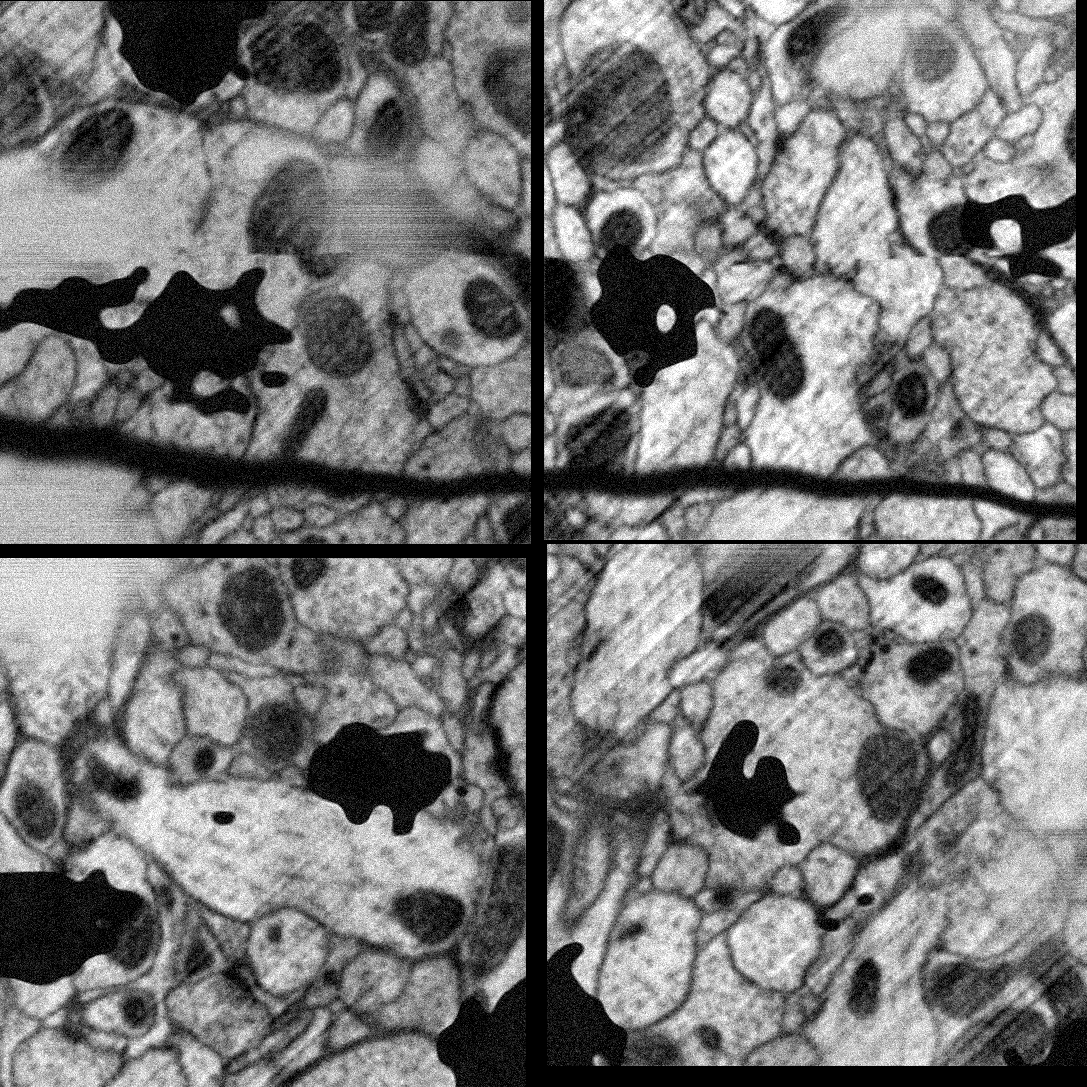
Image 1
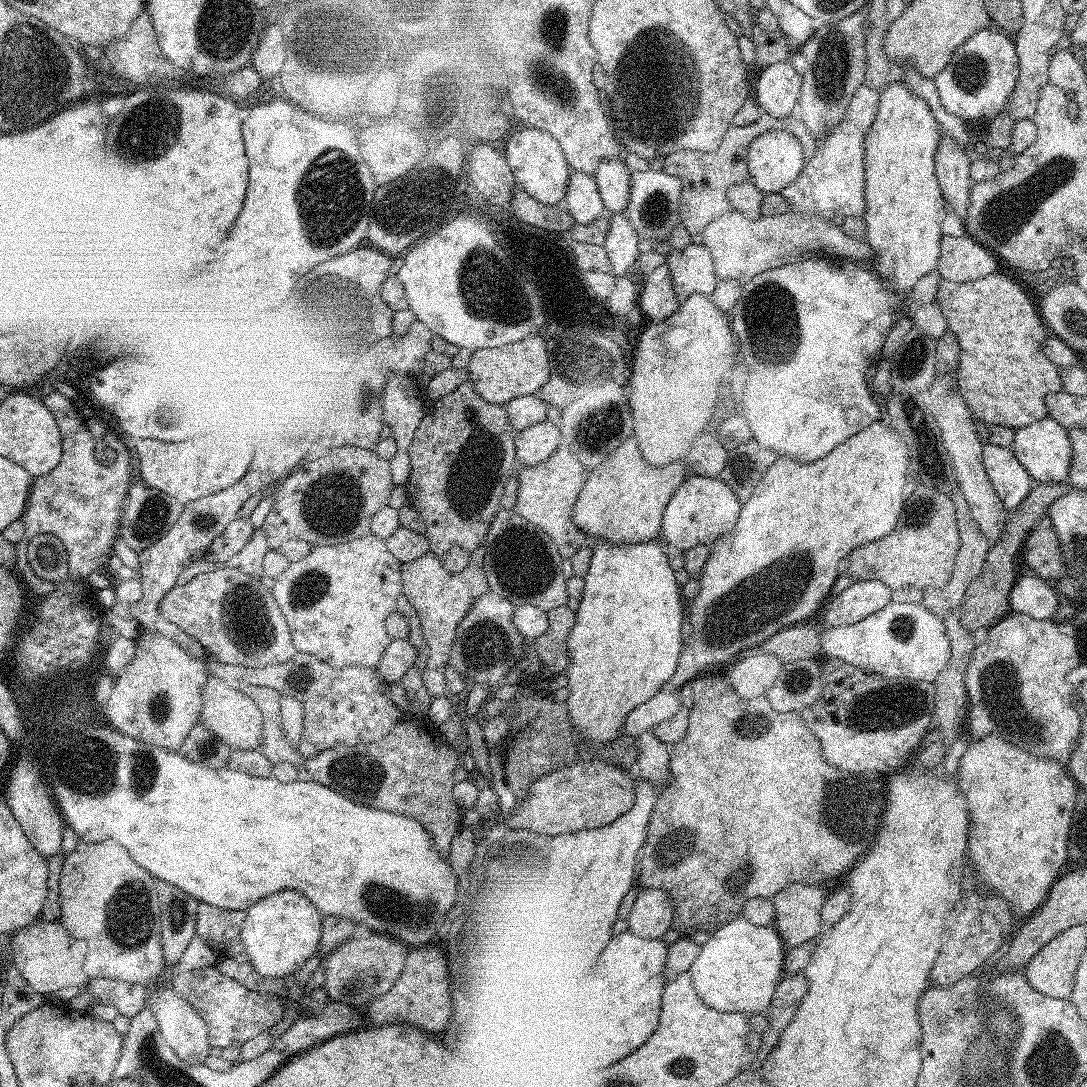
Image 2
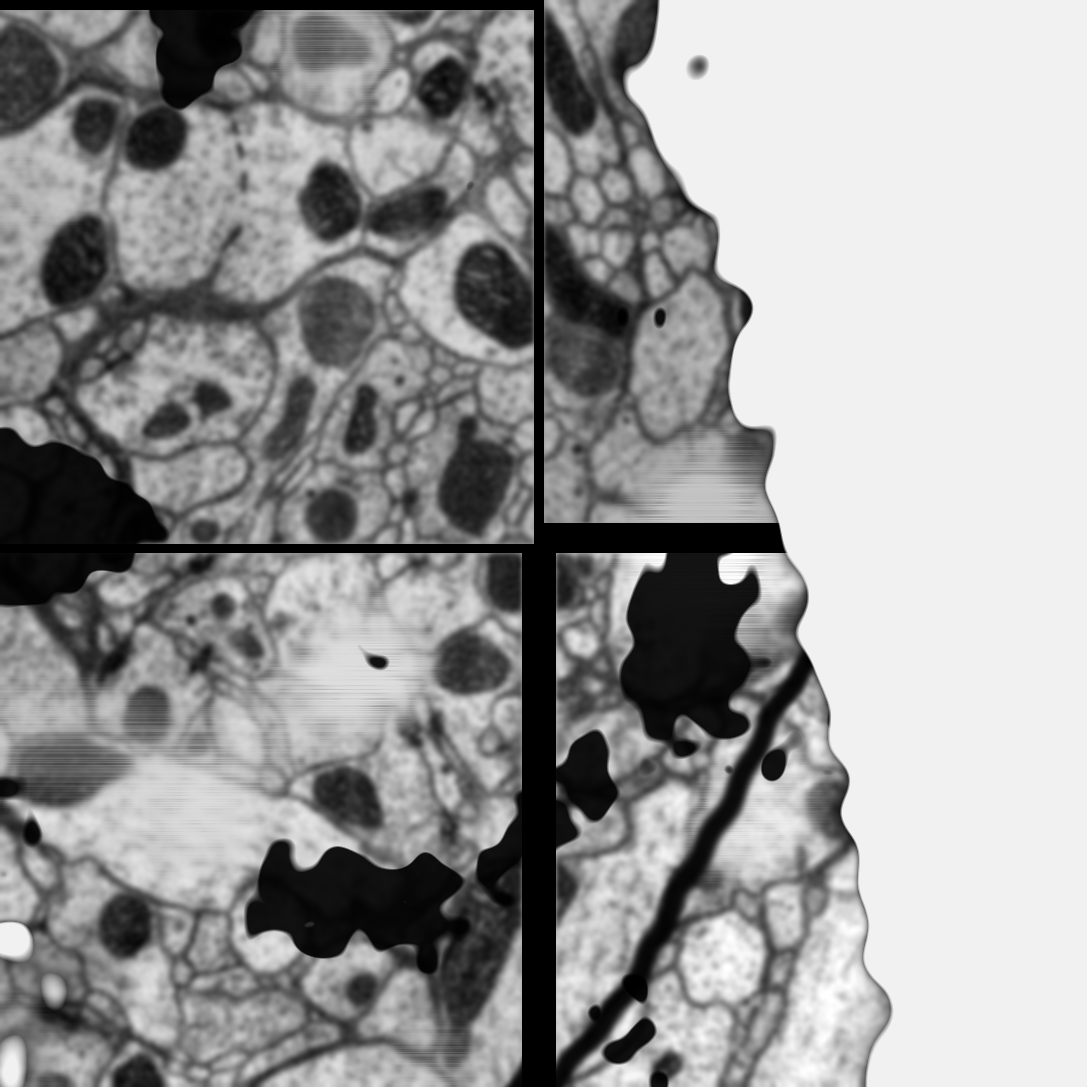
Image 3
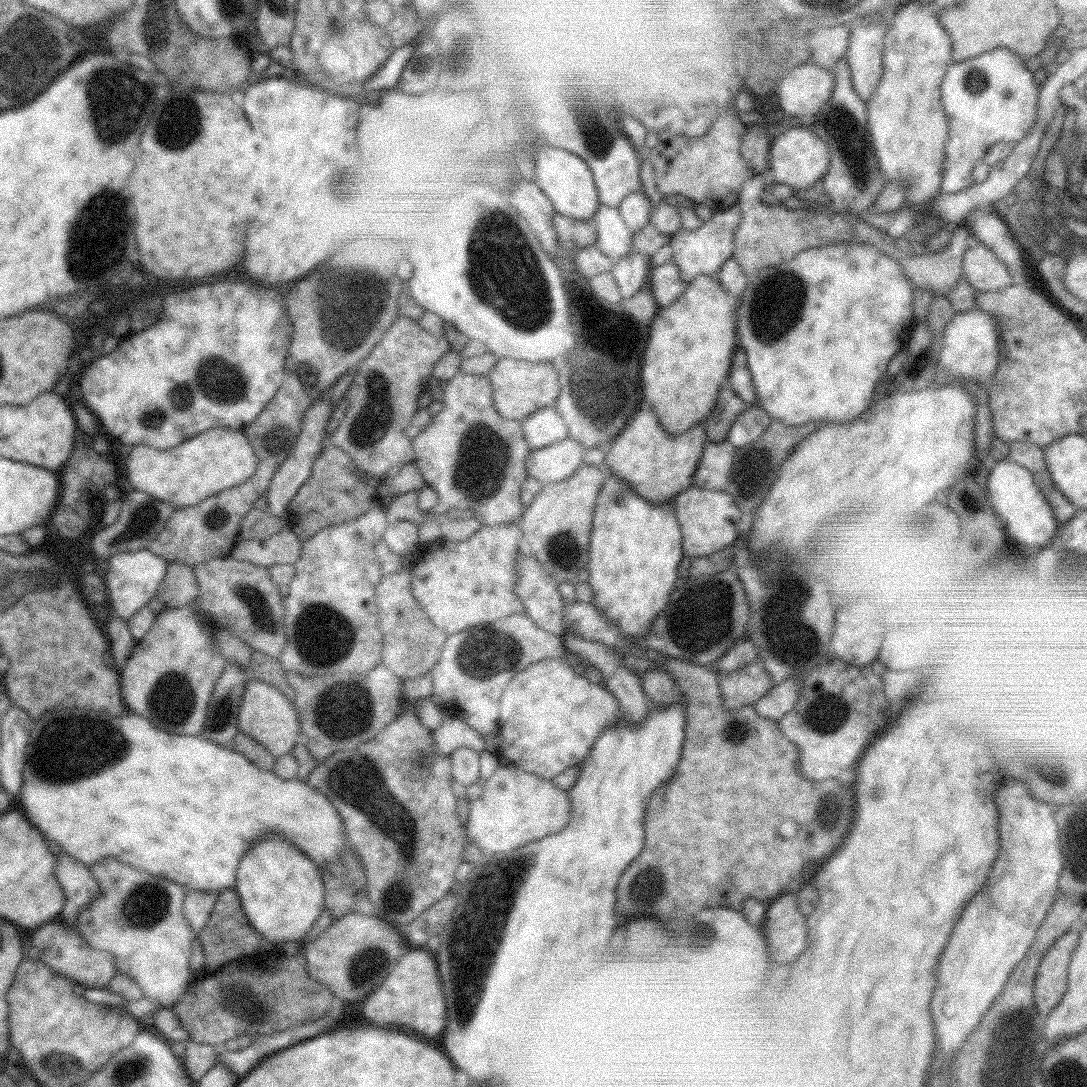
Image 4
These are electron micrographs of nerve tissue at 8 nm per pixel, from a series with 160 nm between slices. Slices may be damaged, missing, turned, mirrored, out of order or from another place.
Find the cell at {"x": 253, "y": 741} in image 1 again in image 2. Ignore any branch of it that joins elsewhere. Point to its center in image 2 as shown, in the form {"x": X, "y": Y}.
{"x": 276, "y": 748}

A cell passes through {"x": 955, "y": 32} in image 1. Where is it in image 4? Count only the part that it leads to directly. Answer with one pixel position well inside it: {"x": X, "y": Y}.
{"x": 991, "y": 100}

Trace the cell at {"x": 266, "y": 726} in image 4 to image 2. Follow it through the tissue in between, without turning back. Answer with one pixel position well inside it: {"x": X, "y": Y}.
{"x": 234, "y": 717}

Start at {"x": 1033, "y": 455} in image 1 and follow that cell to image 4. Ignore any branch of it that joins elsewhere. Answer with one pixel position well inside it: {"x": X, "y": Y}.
{"x": 1078, "y": 469}

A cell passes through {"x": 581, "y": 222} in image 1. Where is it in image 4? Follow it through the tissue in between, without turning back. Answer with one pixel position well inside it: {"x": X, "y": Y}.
{"x": 630, "y": 272}

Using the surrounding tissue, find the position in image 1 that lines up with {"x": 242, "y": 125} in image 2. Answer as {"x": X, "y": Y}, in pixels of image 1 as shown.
{"x": 206, "y": 136}

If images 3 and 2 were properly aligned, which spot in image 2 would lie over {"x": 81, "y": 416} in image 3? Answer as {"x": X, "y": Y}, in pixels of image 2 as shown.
{"x": 88, "y": 405}

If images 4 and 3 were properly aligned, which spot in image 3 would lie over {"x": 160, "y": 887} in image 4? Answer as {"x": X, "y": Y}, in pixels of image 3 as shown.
{"x": 145, "y": 901}

